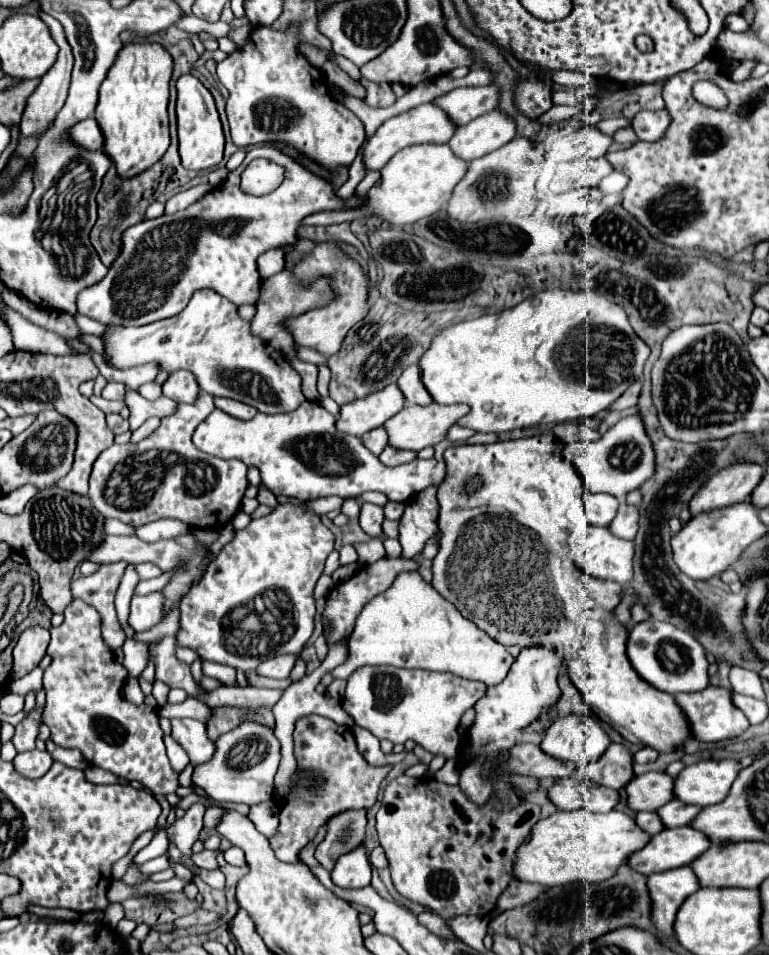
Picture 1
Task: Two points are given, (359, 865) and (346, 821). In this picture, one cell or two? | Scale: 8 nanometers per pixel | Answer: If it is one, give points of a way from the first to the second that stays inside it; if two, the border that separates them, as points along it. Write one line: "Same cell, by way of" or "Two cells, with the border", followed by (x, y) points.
Two cells, with the border (330, 873), (334, 870), (335, 864), (341, 856), (356, 850), (357, 846), (364, 843)

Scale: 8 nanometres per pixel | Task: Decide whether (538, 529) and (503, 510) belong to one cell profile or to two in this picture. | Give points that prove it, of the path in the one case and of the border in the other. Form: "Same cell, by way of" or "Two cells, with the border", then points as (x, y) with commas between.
Same cell, by way of (532, 522), (512, 517)

